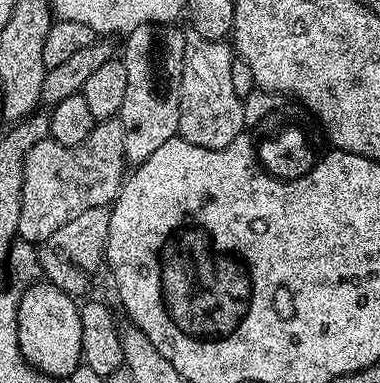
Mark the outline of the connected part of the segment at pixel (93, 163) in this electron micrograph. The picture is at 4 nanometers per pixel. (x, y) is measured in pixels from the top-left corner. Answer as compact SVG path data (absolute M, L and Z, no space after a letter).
M117 118L98 121L89 138L72 148L61 146L50 138L37 142L37 146L25 154L23 163L18 239L42 245L43 241L57 234L65 222L73 222L77 214L114 204L128 168L125 130Z

